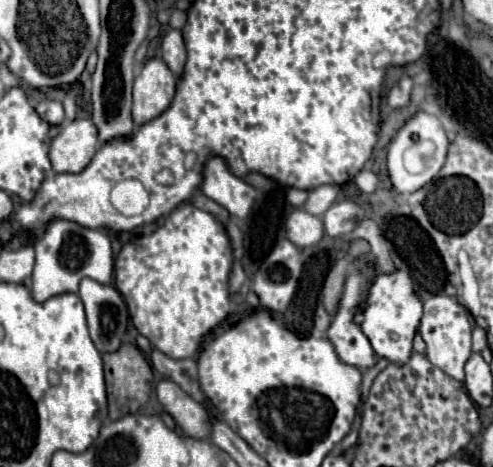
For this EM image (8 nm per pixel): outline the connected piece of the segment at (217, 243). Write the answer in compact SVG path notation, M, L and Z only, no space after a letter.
M181 205L151 235L123 245L115 259L115 287L129 307L131 323L155 349L171 359L191 359L201 339L231 311L231 267L233 253L223 223L207 211Z

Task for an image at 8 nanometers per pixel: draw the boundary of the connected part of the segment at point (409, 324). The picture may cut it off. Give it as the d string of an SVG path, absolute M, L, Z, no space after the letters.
M395 271L393 275L379 275L371 285L371 293L367 305L361 313L355 315L355 321L361 325L363 333L369 337L375 353L379 357L387 357L389 361L403 365L411 355L413 335L419 327L419 319L423 313L421 299L413 293L413 283L405 271Z

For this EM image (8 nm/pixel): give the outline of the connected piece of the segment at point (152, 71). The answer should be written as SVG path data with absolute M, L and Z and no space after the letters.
M151 57L133 83L133 121L143 125L153 117L161 115L173 95L177 77L159 57Z

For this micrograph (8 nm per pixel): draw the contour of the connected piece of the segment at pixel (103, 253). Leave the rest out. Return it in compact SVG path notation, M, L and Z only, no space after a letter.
M51 219L35 241L35 269L31 275L31 293L35 301L45 301L59 293L77 293L79 281L89 277L97 283L109 283L113 275L113 249L105 231L81 227L67 219Z

